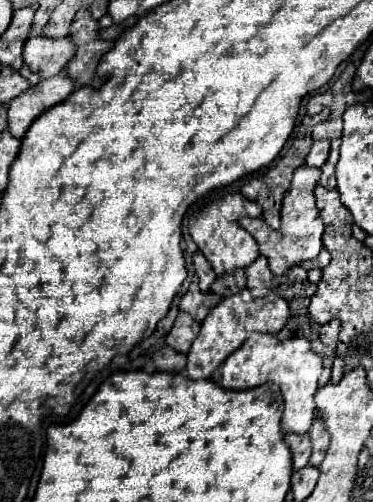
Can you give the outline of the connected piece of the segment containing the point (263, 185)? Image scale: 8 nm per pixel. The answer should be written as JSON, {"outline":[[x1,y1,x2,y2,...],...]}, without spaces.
{"outline":[[300,129,296,133,292,145,284,151,284,155,278,157,274,161,274,165,268,167,262,175,258,175,256,179,252,177,242,187,244,197,260,203,260,207,264,209,262,217,272,229,280,227,280,203,282,203,282,197,284,197,284,193,286,193,288,185,290,185,292,171,306,163,306,155,310,151,310,145,312,145,310,131]]}

